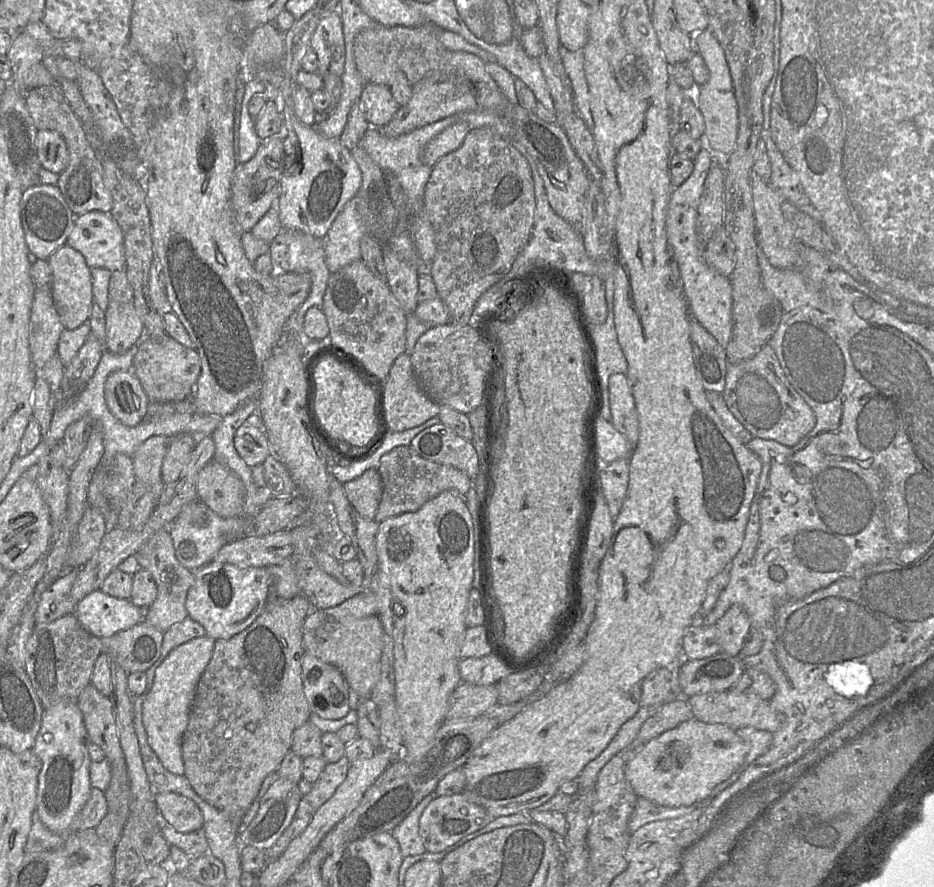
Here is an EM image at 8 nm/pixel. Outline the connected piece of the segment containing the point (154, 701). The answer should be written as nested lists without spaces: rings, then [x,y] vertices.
[[[207,635],[174,648],[155,671],[153,686],[144,703],[142,718],[147,740],[163,766],[174,774],[184,774],[181,742],[186,730],[197,683],[207,667],[215,640]]]

